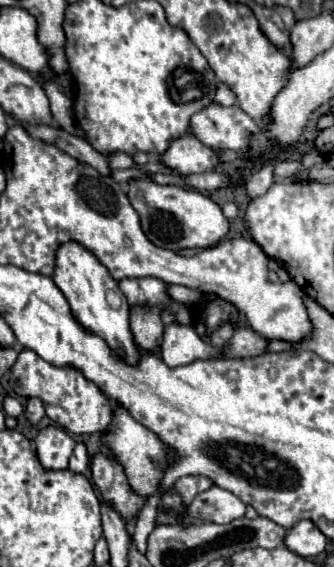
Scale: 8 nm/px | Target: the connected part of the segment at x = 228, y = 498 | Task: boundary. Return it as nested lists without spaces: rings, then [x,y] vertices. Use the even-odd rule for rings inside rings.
[[[212,486],[206,492],[200,492],[188,506],[190,518],[214,524],[228,524],[236,518],[242,518],[244,512],[246,504],[232,492],[222,490],[220,486]]]

